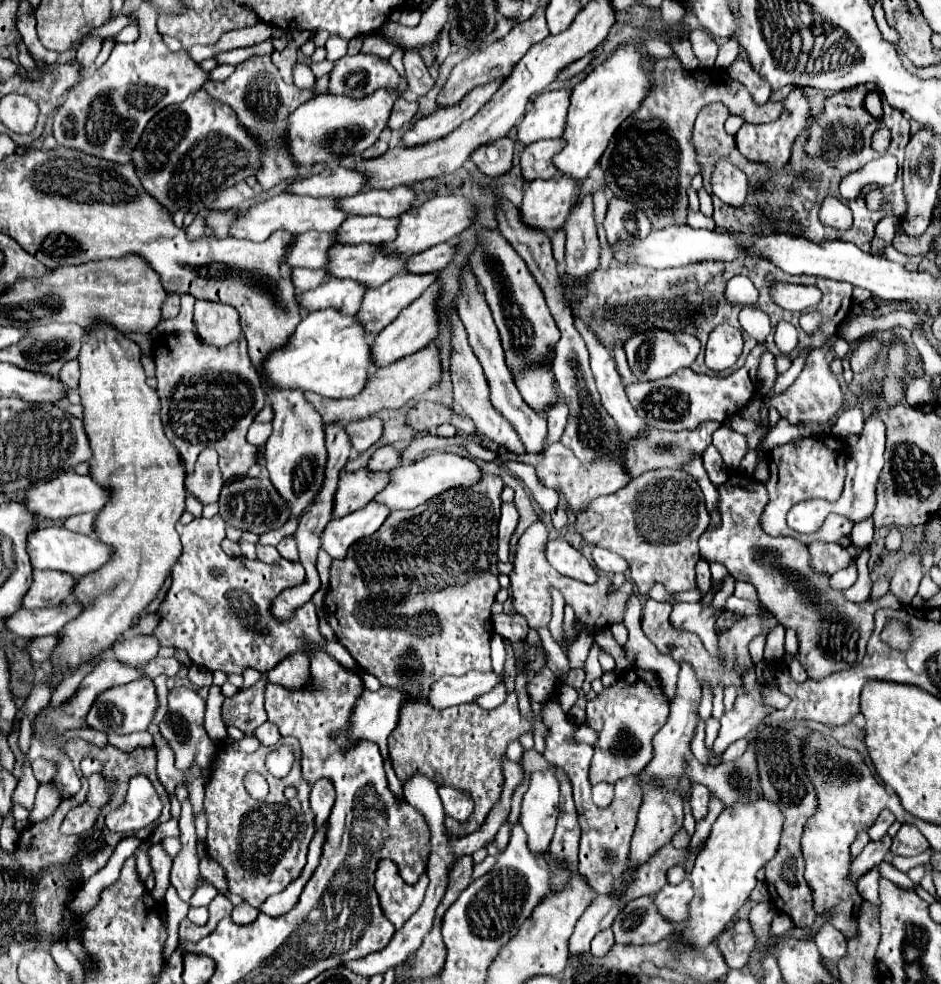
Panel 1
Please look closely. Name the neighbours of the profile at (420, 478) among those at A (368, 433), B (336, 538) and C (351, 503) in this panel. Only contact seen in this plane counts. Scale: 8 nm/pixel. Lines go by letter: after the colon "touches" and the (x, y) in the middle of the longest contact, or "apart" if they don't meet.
A: apart
B: touches (384, 503)
C: touches (385, 486)

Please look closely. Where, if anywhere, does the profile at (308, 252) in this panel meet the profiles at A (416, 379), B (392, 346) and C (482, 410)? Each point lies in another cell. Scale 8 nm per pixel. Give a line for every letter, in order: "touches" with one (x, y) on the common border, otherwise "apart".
A: apart
B: apart
C: apart

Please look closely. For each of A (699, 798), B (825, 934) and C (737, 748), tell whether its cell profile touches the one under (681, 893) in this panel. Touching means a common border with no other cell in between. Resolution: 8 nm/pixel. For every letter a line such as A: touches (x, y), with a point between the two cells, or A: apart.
A: apart
B: apart
C: apart

